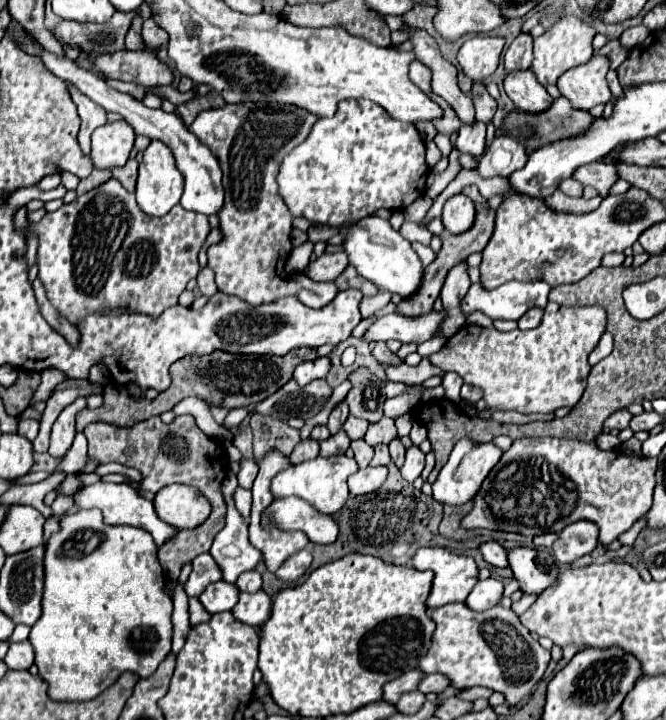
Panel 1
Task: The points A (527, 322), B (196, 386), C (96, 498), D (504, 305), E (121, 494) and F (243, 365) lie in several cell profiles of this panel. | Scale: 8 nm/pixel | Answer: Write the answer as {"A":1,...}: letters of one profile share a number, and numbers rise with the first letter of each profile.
{"A":1,"B":2,"C":3,"D":4,"E":3,"F":2}

